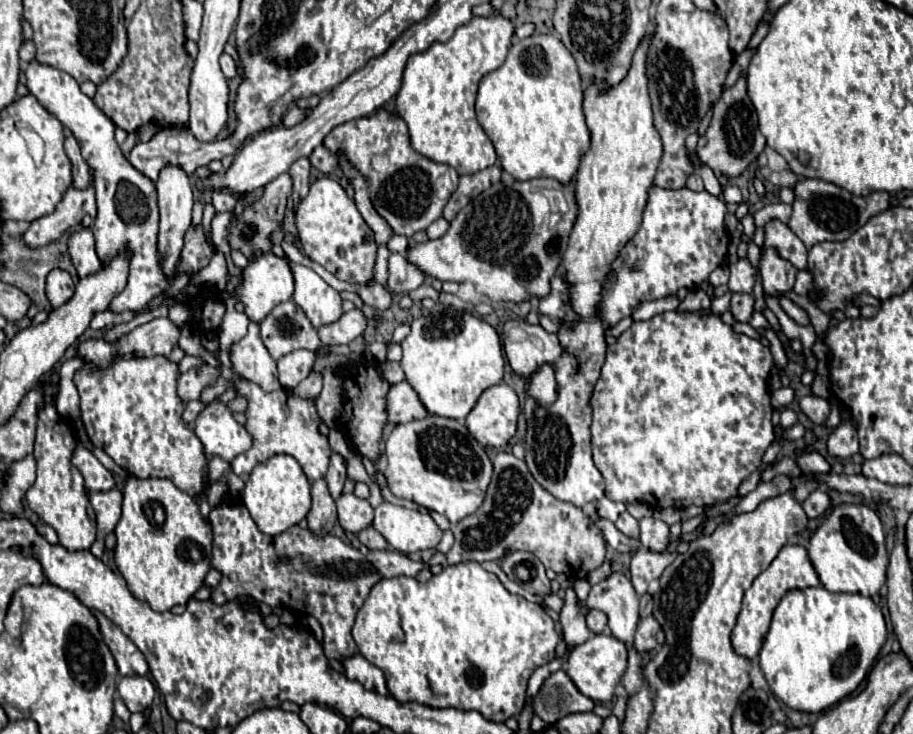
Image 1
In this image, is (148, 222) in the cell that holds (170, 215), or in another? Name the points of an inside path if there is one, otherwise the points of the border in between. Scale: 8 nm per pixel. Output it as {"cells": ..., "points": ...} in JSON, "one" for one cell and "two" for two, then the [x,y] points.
{"cells":"two","points":[[155,183],[158,192],[158,207],[160,212],[158,249],[160,254],[160,263],[162,269],[165,271],[166,274]]}

